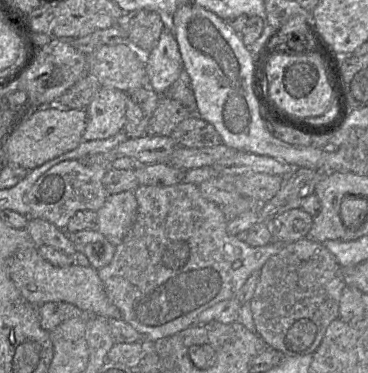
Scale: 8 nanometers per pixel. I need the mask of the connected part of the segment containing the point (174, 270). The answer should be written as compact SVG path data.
M181 182L167 187L138 186L134 190L134 194L138 205L134 223L122 242L116 246L116 251L110 264L99 269L98 275L103 283L108 298L120 310L121 319L129 323L142 335L146 345L151 345L160 339L170 337L187 329L194 324L201 312L213 305L221 301L235 299L248 277L252 273L260 271L266 261L273 255L279 253L283 246L286 245L272 241L265 246L251 247L245 242L238 240L236 236L229 235L226 231L229 220L223 213L222 208L205 199L200 193L198 186L195 184Z

